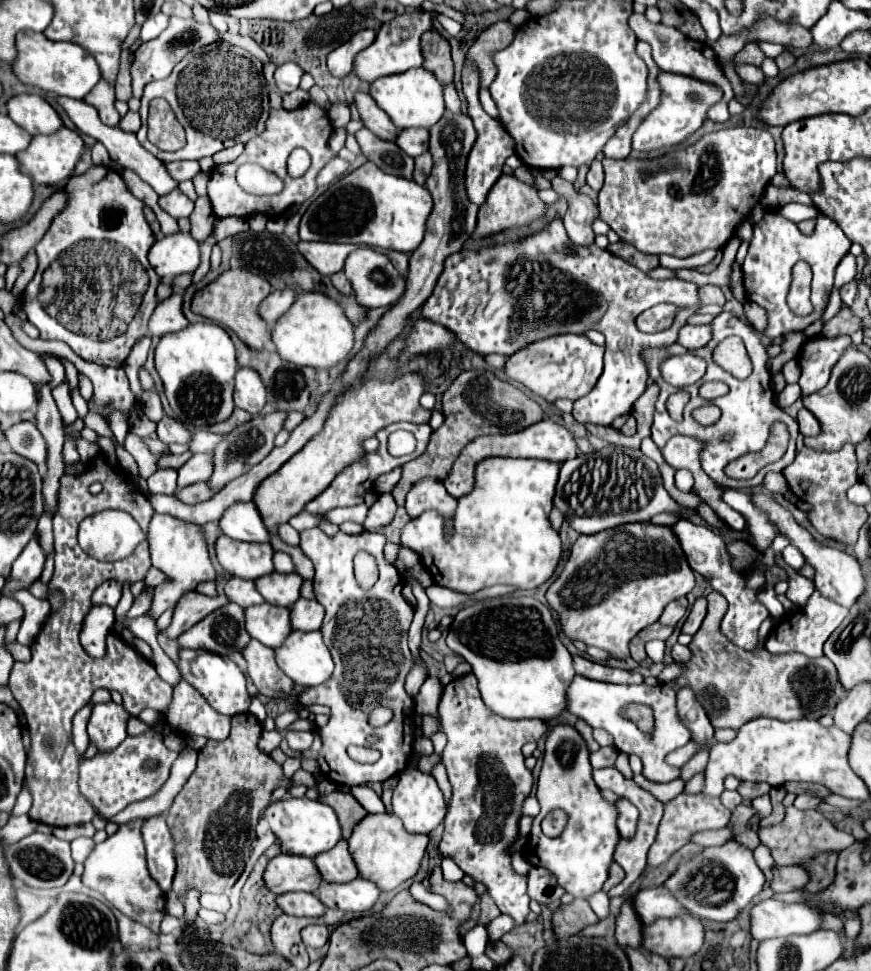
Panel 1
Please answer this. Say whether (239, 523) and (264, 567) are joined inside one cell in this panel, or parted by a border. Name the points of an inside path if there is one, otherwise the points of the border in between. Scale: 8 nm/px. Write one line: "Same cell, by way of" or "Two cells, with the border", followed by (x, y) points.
Two cells, with the border (223, 534), (227, 535), (228, 537), (231, 537), (232, 539), (236, 539), (236, 541), (269, 544)

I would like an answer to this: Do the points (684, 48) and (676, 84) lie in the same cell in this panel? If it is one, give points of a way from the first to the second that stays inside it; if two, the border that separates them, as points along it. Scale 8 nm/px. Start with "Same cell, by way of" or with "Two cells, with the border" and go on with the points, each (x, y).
Two cells, with the border (661, 72), (687, 75), (720, 86), (721, 90), (723, 90), (722, 100), (708, 111), (709, 118)

